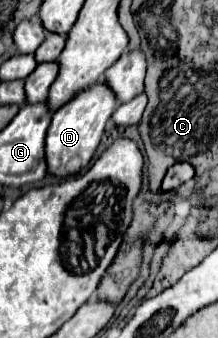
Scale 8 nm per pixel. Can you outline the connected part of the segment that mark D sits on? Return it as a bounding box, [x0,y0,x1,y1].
[44,83,118,177]

